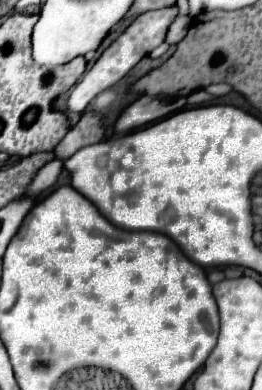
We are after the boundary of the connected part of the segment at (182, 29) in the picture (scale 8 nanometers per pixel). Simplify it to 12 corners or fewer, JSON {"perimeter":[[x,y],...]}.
{"perimeter":[[176,16],[166,40],[182,40],[190,18]]}

